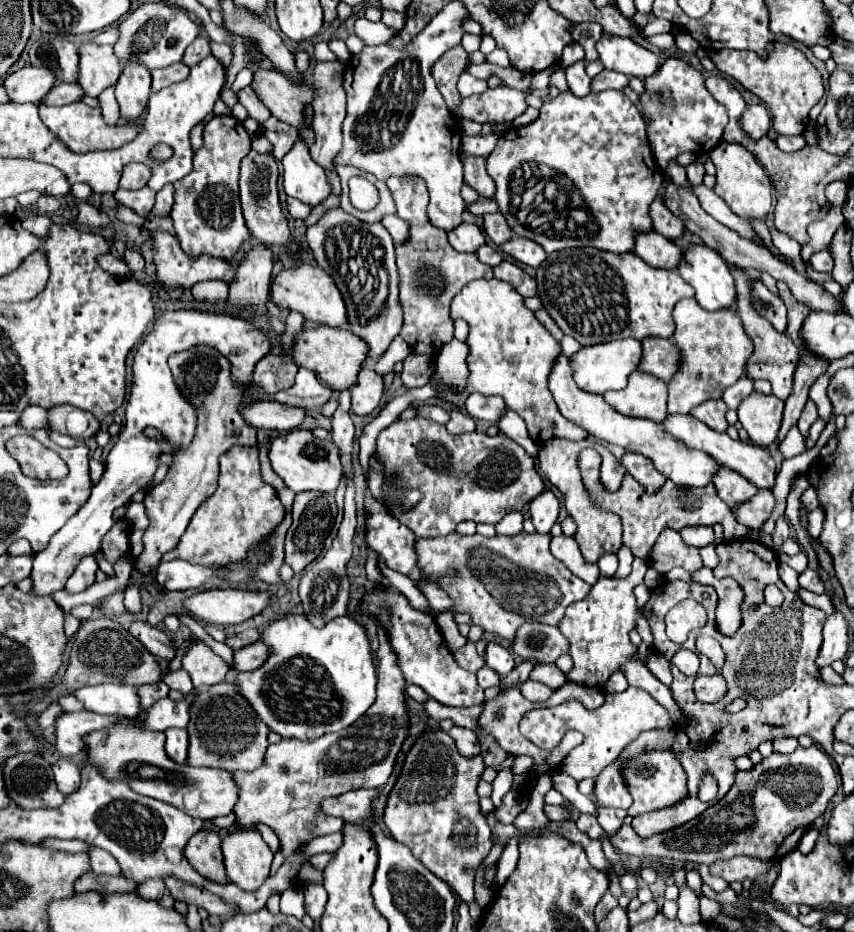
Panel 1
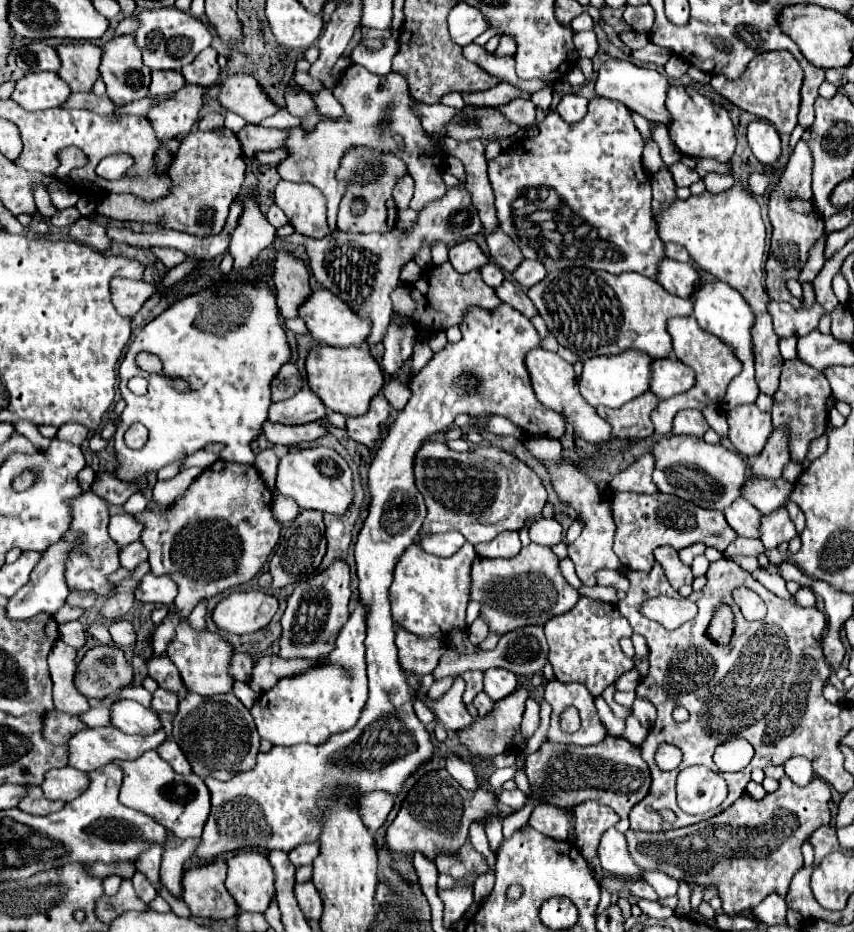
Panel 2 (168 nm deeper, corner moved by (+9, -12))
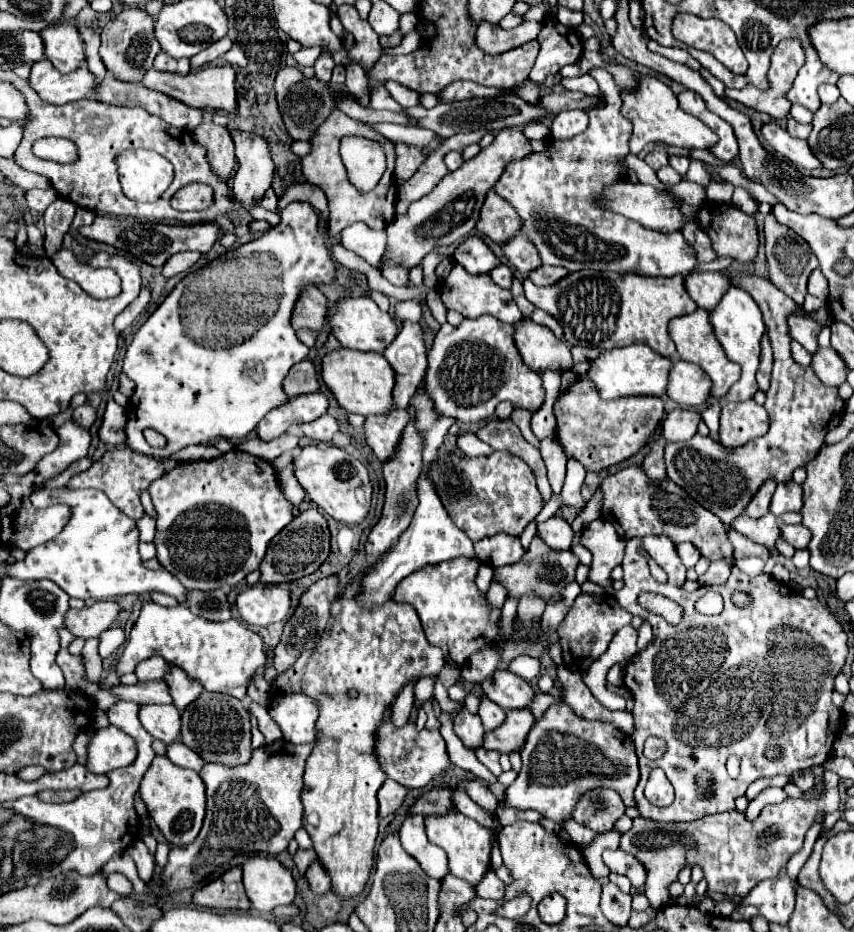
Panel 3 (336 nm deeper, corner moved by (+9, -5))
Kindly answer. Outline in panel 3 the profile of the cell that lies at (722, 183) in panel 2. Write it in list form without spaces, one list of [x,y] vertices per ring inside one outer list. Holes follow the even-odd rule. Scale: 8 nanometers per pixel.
[[[711,181],[707,185],[707,197],[711,201],[719,201],[719,203],[731,203],[731,195],[733,195],[733,185],[729,181]]]

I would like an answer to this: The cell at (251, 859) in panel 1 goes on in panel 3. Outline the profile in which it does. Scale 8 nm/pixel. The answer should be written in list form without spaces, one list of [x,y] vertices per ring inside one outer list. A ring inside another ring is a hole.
[[[253,853],[241,869],[245,893],[259,913],[271,913],[277,905],[293,903],[295,879],[275,857]]]

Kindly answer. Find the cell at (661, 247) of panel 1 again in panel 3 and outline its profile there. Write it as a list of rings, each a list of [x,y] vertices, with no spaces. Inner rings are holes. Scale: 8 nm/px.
[[[691,271],[683,279],[683,285],[685,285],[689,297],[699,307],[711,311],[711,305],[715,305],[715,301],[719,301],[719,293],[723,293],[723,289],[729,285],[729,279],[723,273]]]

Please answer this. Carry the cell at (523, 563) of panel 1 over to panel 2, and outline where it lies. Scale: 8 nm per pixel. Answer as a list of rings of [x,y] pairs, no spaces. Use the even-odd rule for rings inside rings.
[[[535,544],[523,548],[523,552],[519,552],[511,560],[477,558],[473,562],[473,570],[471,570],[471,600],[481,602],[481,616],[489,624],[489,630],[495,634],[505,634],[505,632],[517,630],[521,626],[545,624],[549,618],[559,616],[563,612],[569,612],[575,606],[575,602],[579,600],[579,594],[573,586],[569,586],[565,582],[561,570],[559,570],[559,562],[561,560],[551,552],[551,548],[535,546]]]

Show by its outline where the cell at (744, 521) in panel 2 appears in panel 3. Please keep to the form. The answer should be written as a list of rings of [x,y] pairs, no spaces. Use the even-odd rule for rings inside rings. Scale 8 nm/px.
[[[743,513],[731,521],[731,529],[735,529],[761,545],[767,545],[771,551],[775,551],[775,541],[779,537],[779,525],[771,513],[767,513],[759,519],[753,519],[747,513]]]

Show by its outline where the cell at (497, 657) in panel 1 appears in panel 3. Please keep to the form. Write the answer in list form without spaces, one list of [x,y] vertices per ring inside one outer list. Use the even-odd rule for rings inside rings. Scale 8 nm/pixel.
[[[497,669],[483,683],[483,693],[503,709],[529,707],[535,691],[531,685],[509,669]]]

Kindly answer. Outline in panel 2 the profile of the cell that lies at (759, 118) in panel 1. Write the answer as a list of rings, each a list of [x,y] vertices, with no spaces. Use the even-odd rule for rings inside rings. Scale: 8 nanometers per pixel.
[[[765,120],[751,122],[747,128],[747,140],[759,162],[769,166],[779,162],[783,154],[783,146],[781,146],[779,132],[769,122]]]

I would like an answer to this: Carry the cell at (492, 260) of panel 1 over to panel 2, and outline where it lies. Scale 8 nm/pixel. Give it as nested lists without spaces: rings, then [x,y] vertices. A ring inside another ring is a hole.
[[[489,262],[485,268],[481,268],[481,276],[483,276],[483,282],[487,282],[487,286],[491,286],[491,288],[499,288],[499,284],[505,280],[505,274],[493,262]]]

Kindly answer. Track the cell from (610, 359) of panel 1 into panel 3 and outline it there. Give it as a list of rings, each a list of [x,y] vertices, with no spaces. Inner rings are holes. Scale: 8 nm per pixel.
[[[637,343],[629,347],[619,347],[611,351],[603,351],[587,371],[587,379],[595,385],[599,397],[603,401],[629,397],[629,395],[663,395],[667,387],[667,373],[671,367],[671,359],[655,353],[649,345]]]

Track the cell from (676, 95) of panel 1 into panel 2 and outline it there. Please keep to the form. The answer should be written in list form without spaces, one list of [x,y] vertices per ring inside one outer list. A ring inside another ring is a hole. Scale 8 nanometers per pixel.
[[[671,86],[667,92],[667,110],[673,116],[673,124],[669,128],[671,140],[677,144],[681,154],[693,158],[715,158],[717,162],[729,162],[737,140],[735,140],[735,126],[725,108],[713,104],[709,98],[699,94],[691,86]]]

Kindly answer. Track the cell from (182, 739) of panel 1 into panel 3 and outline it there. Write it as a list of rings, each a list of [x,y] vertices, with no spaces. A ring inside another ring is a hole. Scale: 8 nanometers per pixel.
[[[177,741],[177,743],[173,743],[173,745],[167,745],[167,757],[169,757],[175,765],[193,769],[193,771],[197,771],[197,773],[199,773],[201,767],[205,765],[203,759],[201,759],[195,751],[191,751],[187,745],[183,745],[181,741]]]

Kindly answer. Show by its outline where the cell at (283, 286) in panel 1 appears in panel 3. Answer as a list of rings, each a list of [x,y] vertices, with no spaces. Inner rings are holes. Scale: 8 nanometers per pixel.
[[[357,295],[357,297],[339,297],[335,303],[329,305],[327,309],[327,319],[325,323],[331,327],[331,335],[349,349],[359,349],[359,351],[383,351],[397,335],[397,323],[393,317],[385,311],[381,311],[375,301],[367,295]]]

